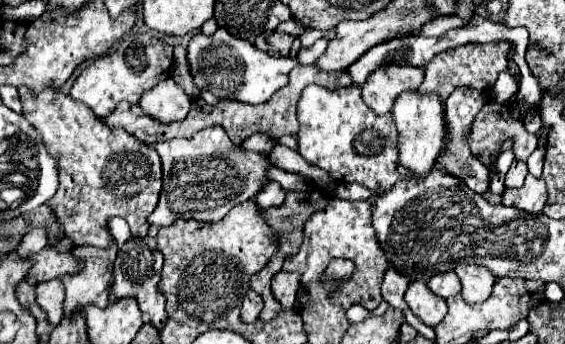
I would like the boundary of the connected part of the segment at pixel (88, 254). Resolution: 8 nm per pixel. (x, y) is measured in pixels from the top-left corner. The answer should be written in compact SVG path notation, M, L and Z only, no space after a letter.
M75 246L73 256L85 264L79 274L63 278L65 284L65 318L83 312L85 306L93 304L105 308L109 304L107 286L111 284L113 264L117 258L117 246L109 250L93 246Z

